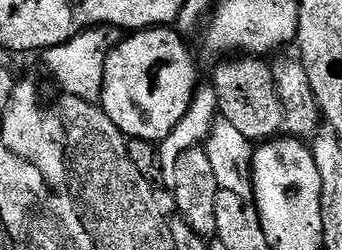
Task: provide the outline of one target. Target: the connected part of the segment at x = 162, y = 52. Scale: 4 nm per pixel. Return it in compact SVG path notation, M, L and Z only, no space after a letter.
M161 26L133 31L125 35L114 51L106 58L104 67L104 89L98 97L98 103L104 112L118 126L125 137L134 140L161 142L178 126L196 97L200 72L196 69L196 60L188 49L188 44L175 27Z

